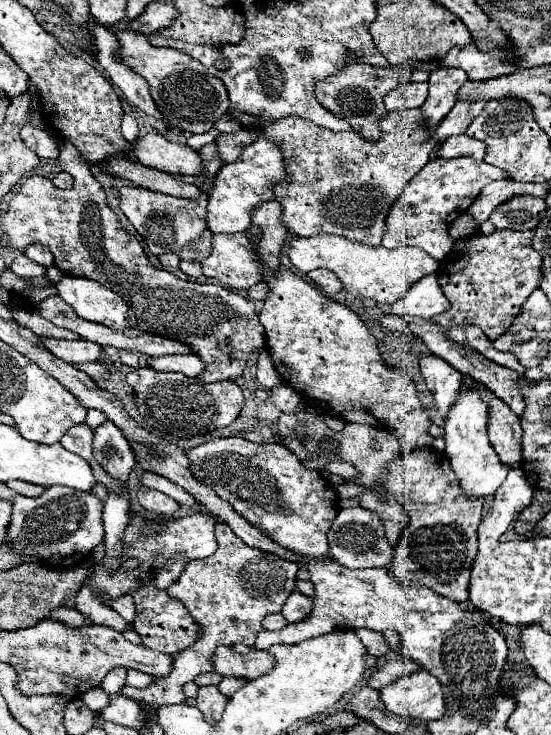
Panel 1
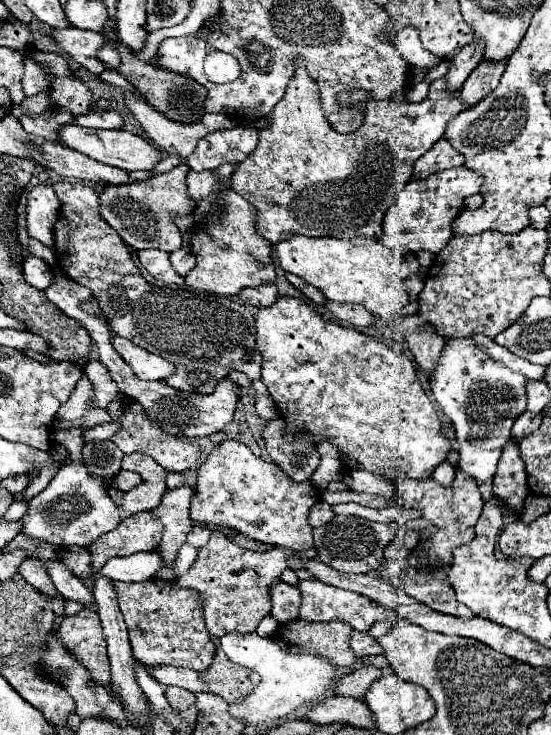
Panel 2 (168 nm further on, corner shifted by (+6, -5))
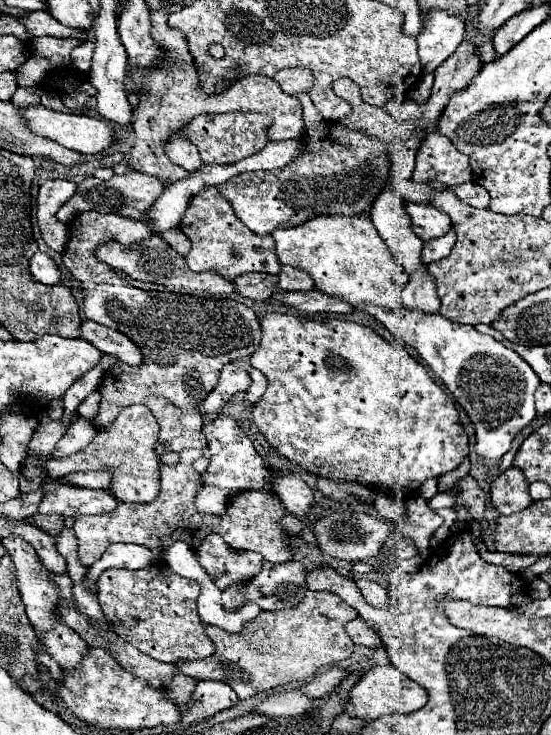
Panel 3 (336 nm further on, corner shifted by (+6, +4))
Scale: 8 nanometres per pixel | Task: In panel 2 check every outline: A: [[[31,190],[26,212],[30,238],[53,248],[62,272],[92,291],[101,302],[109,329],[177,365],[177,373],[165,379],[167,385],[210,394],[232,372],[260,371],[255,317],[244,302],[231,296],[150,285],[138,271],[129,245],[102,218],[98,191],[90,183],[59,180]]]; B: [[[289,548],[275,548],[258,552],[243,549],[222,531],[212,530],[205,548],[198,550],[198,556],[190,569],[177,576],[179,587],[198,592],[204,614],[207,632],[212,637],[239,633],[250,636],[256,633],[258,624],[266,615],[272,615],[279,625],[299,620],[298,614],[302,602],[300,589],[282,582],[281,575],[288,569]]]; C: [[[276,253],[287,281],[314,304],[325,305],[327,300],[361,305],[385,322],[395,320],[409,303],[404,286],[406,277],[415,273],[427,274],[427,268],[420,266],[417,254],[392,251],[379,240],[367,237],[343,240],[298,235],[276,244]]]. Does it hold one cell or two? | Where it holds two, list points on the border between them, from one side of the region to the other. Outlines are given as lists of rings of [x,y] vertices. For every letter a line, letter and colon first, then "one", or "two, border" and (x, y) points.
A: two, border (54, 185), (54, 192), (59, 201), (59, 206), (56, 219), (52, 225), (53, 247)
B: two, border (281, 582), (275, 583), (270, 590), (270, 614)
C: two, border (286, 274), (295, 274), (313, 284), (327, 299)

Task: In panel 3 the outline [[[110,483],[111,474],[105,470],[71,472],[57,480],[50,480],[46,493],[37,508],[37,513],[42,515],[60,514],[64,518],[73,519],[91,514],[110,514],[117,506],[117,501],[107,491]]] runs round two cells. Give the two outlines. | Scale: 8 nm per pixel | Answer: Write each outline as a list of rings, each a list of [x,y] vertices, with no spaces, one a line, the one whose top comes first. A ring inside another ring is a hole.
[[[79,471],[71,472],[57,479],[60,484],[71,484],[78,488],[93,490],[107,490],[111,483],[111,474],[108,471]]]
[[[50,480],[37,513],[60,514],[64,518],[78,519],[79,516],[91,514],[110,514],[116,506],[117,501],[107,490],[78,488]]]

